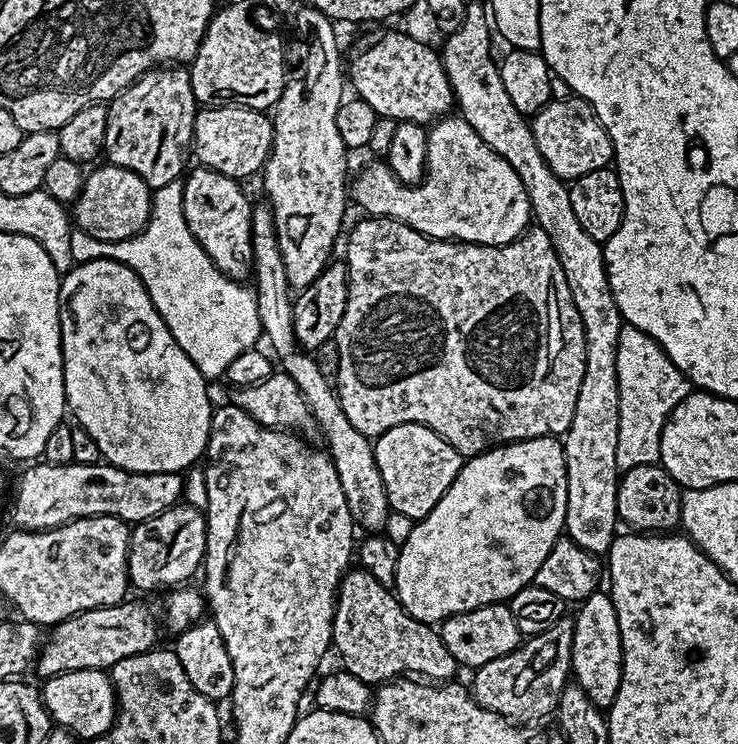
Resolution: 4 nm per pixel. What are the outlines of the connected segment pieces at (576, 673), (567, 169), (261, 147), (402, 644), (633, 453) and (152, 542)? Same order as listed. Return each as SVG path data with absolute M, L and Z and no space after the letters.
M597 590L579 605L574 615L574 642L572 643L572 671L575 683L594 702L596 707L607 710L618 694L618 686L622 678L624 655L618 630L618 614L614 610L614 602L607 591Z
M573 94L566 100L549 100L541 112L531 117L530 123L534 142L538 142L538 150L542 150L542 158L546 158L550 170L565 182L577 180L582 174L590 174L590 170L606 168L613 163L610 134L606 134L592 105L580 96Z
M218 104L215 106L204 106L197 111L194 118L194 130L192 131L191 151L194 153L201 165L215 172L221 172L232 177L233 180L247 181L247 176L252 176L263 169L264 163L272 149L272 117L267 111L259 108L243 108L237 104Z
M360 566L353 567L340 579L340 589L336 592L336 609L332 623L332 648L340 655L343 671L354 674L370 686L379 686L389 680L415 674L432 682L448 682L458 671L456 659L446 650L439 631L433 625L416 620L402 605L400 597L391 587L385 587Z
M626 326L618 334L618 398L620 413L618 414L618 450L616 451L616 467L623 470L634 466L660 464L660 435L664 424L676 407L688 397L690 381L684 377L684 372L662 350L662 346L650 334L642 330Z
M177 502L162 514L154 518L146 518L135 525L128 534L128 583L133 589L141 588L144 592L152 592L155 588L171 590L189 583L192 575L201 571L208 537L208 521L201 509L193 508L185 502Z

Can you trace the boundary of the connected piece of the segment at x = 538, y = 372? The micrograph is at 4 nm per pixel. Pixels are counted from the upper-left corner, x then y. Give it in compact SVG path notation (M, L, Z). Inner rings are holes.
M389 216L360 219L364 220L358 221L353 226L352 233L348 236L348 257L346 257L348 266L348 301L346 302L346 314L342 314L342 322L338 326L334 337L340 355L340 365L338 366L334 387L337 396L340 398L340 405L346 414L346 418L350 418L350 426L354 426L354 430L358 430L363 436L375 438L399 424L421 424L430 430L434 430L465 457L474 456L477 452L486 452L488 449L501 444L512 444L516 440L533 440L539 436L563 437L574 418L574 406L578 406L578 386L582 386L582 374L586 370L586 338L582 330L582 318L570 298L570 286L566 286L566 274L562 274L562 262L558 262L558 254L554 250L554 246L550 246L550 238L546 238L544 231L535 226L529 227L519 240L512 240L508 244L502 244L500 247L495 248L485 244L461 244L454 240L431 240L429 236L415 232L410 226L406 226L400 220L391 220Z

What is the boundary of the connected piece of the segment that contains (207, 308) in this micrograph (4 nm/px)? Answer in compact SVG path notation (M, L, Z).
M183 179L166 182L166 186L153 191L152 215L148 218L148 225L136 236L128 240L99 240L86 235L85 232L74 230L70 234L70 254L76 264L107 258L126 264L130 270L134 270L134 274L150 294L158 314L166 322L174 342L182 346L190 362L198 366L198 370L205 378L223 377L228 371L230 362L234 362L234 358L238 358L238 354L242 354L248 348L257 347L256 339L261 339L262 329L258 318L256 292L247 283L231 280L229 276L222 274L222 270L214 266L206 250L202 250L194 234L190 234L190 226L186 226Z

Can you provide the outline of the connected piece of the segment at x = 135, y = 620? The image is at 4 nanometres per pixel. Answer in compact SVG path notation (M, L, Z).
M128 603L111 604L108 608L91 608L55 625L49 631L52 633L49 636L47 633L46 639L40 645L34 661L34 672L37 672L40 678L47 678L70 670L110 670L118 662L122 662L122 658L153 651L157 647L157 613L155 616L144 604Z

